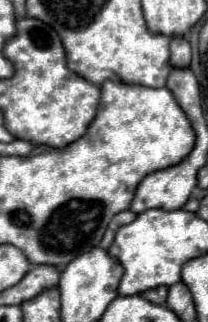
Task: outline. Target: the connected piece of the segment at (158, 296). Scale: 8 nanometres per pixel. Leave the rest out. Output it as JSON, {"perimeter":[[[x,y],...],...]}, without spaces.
{"perimeter":[[[159,286],[159,288],[153,288],[153,290],[147,290],[147,292],[143,292],[143,296],[149,300],[149,302],[153,302],[153,304],[165,304],[165,300],[167,300],[167,286]]]}

